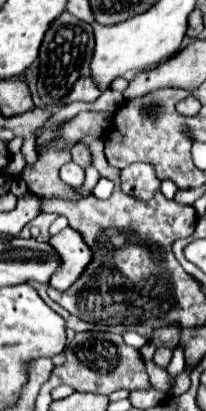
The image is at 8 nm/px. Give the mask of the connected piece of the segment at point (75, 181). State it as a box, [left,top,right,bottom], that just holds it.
[60,162,84,188]

